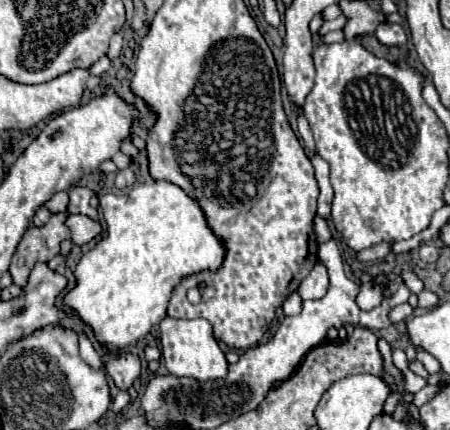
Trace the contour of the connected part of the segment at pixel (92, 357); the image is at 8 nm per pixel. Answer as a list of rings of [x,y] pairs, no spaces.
[[[81,333],[81,357],[91,365],[91,367],[95,367],[95,369],[101,369],[103,367],[103,363],[101,363],[101,359],[99,359],[99,353],[93,349],[93,343],[89,341],[89,337],[85,335],[85,333]]]

